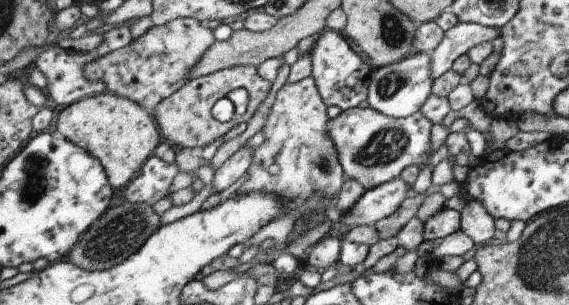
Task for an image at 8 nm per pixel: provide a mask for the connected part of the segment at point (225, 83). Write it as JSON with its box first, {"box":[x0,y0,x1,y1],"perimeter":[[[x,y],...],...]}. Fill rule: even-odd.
{"box":[154,66,270,151],"perimeter":[[[254,66],[226,68],[186,82],[177,92],[162,101],[160,107],[155,111],[154,118],[159,126],[159,132],[164,137],[164,141],[199,151],[213,141],[217,141],[219,137],[222,137],[239,123],[250,121],[252,115],[258,109],[258,105],[266,99],[270,86],[269,81],[261,78]],[[240,88],[246,89],[250,94],[248,111],[241,116],[234,115],[227,122],[218,122],[212,115],[212,109],[214,109],[216,101],[222,99],[222,97],[227,97],[229,93]]]}

